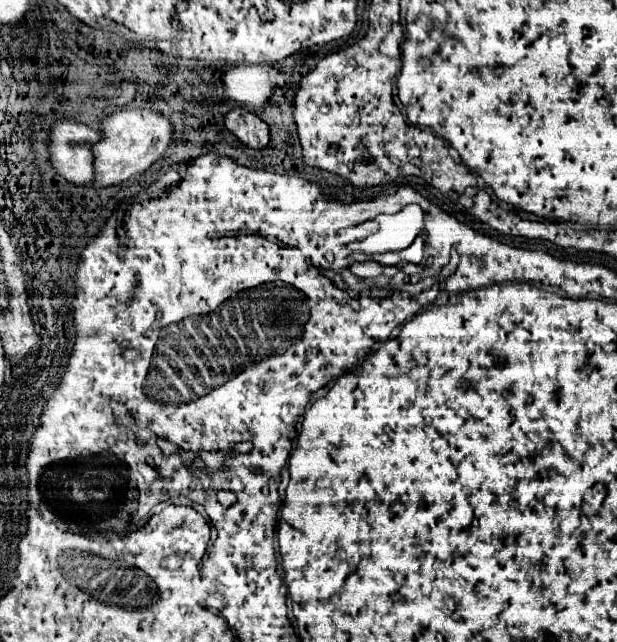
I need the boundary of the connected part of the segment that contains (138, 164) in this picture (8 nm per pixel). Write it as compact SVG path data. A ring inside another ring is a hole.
M114 109L100 121L100 141L92 147L94 181L92 187L110 187L136 173L150 169L150 165L168 149L172 141L172 125L168 117L150 109Z

